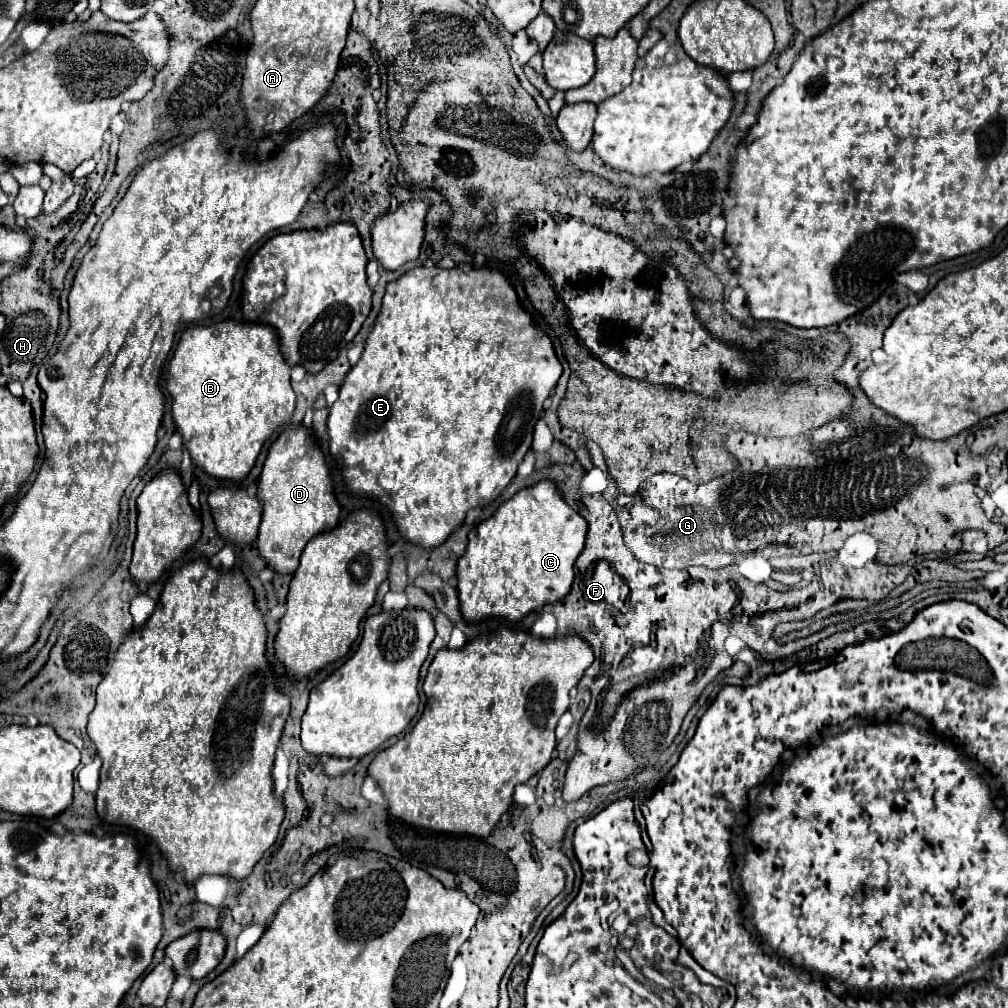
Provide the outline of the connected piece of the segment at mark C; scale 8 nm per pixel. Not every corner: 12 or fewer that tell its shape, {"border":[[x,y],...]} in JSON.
{"border":[[550,482],[468,534],[466,622],[560,602],[586,520]]}

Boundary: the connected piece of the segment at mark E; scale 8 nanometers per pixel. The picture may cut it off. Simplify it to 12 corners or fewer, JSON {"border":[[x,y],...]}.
{"border":[[494,268],[390,282],[330,406],[344,486],[436,548],[562,376]]}

